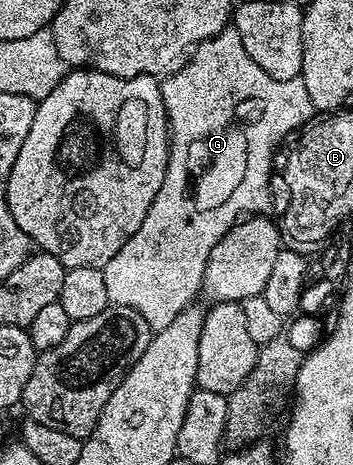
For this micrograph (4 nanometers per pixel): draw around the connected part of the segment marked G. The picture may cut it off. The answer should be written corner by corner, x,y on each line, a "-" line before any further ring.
231,24
225,26
218,36
214,36
196,47
180,69
167,75
160,82
160,91
164,109
168,111
168,129
170,131
166,176
162,180
162,188
158,188
158,196
154,196
154,204
150,204
150,212
146,212
146,220
142,220
138,232
134,232
134,236
130,236
130,240
126,240
126,244
122,244
122,248
114,256
114,260
110,260
102,268
106,276
106,296
109,303
114,306
134,308
134,312
138,312
138,316
142,316
142,320
146,320
146,324
154,332
162,328
170,328
170,324
174,324
174,316
178,316
185,308
197,301
196,294
198,298
204,284
206,264
210,260
210,252
214,248
214,244
218,244
218,240
222,240
222,236
226,236
226,232
230,232
230,228
241,221
245,212
267,211
264,209
268,206
268,181
272,178
272,157
276,154
276,145
287,134
295,135
301,128
309,125
314,118
314,107
310,100
310,92
306,92
306,84
299,77
290,80
274,80
270,76
266,76
266,72
262,72
262,68
258,68
258,64
254,64
254,60
250,60
246,48
242,48
242,36
238,36
235,26

